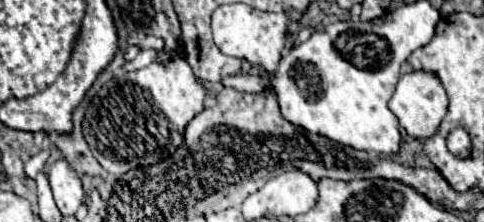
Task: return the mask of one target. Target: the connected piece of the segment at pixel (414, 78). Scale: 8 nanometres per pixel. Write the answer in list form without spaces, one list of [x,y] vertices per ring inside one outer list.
[[[414,70],[400,76],[390,100],[390,110],[398,118],[400,126],[406,128],[410,136],[420,140],[424,136],[432,136],[432,132],[436,132],[436,128],[440,126],[440,120],[446,116],[448,110],[448,96],[436,74],[428,70]]]

